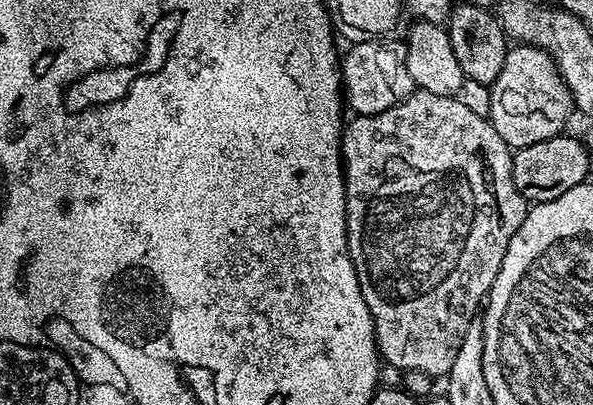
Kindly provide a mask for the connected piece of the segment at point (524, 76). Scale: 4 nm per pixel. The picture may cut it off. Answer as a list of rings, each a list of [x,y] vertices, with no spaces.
[[[516,43],[508,47],[505,66],[501,66],[501,74],[497,74],[490,91],[491,125],[512,150],[533,146],[533,142],[545,142],[545,138],[560,135],[573,113],[571,92],[563,85],[555,63],[545,50],[531,44]]]

